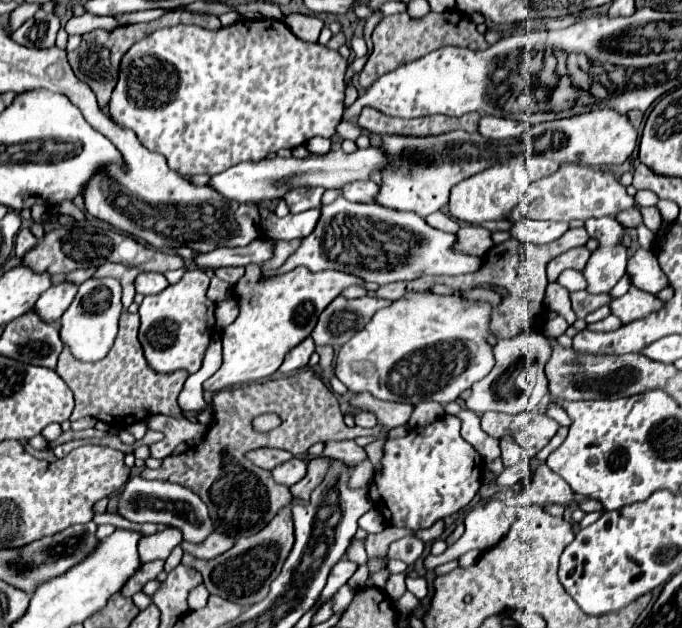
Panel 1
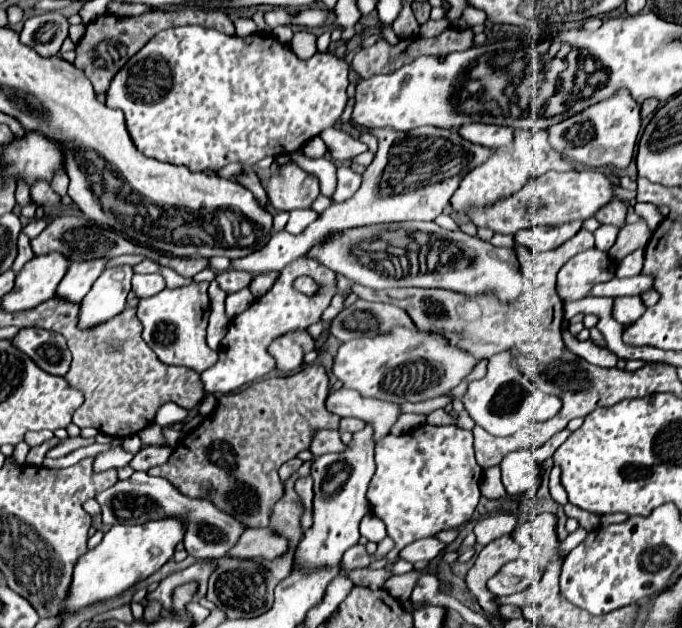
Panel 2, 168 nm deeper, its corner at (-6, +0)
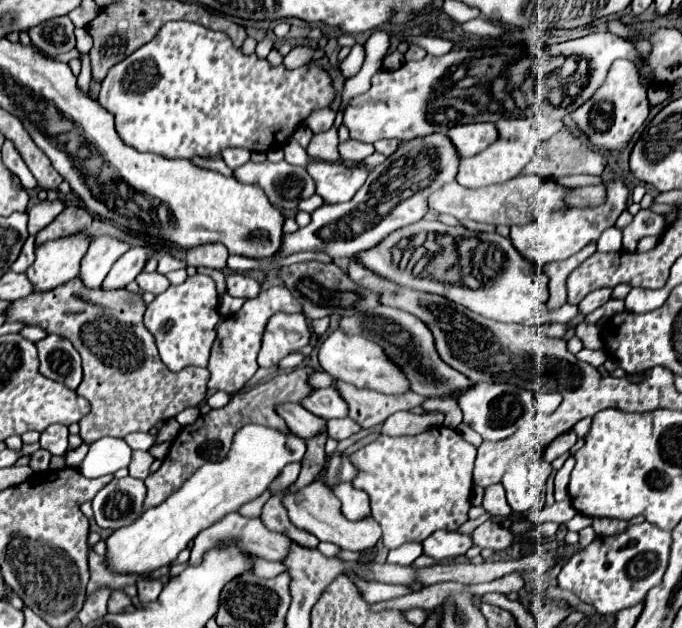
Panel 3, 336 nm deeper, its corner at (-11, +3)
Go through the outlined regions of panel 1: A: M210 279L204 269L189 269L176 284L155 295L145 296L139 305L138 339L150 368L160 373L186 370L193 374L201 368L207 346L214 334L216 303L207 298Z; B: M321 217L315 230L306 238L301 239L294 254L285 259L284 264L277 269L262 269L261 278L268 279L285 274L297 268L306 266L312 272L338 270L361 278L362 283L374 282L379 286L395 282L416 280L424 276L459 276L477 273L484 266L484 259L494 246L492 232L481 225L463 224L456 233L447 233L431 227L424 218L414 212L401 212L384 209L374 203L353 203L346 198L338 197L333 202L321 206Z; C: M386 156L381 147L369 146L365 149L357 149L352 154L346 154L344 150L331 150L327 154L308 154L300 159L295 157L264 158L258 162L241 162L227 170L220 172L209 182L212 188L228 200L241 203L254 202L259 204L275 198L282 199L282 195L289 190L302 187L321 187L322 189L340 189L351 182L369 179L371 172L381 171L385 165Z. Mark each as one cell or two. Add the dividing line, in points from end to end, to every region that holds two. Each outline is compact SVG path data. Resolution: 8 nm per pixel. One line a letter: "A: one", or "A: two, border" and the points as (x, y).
A: one
B: two, border (456, 232), (455, 246), (457, 248), (466, 253), (482, 255), (484, 257)
C: one

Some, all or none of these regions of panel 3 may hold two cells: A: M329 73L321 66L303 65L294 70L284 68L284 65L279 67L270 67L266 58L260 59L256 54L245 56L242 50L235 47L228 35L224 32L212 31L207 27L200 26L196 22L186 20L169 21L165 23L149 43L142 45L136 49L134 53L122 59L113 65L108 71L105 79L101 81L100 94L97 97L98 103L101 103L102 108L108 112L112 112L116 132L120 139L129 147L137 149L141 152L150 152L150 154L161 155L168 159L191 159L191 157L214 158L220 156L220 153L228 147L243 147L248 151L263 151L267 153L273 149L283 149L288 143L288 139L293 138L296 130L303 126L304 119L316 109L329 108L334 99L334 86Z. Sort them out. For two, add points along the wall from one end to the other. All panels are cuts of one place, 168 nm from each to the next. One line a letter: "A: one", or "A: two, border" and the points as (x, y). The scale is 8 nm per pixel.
A: one

